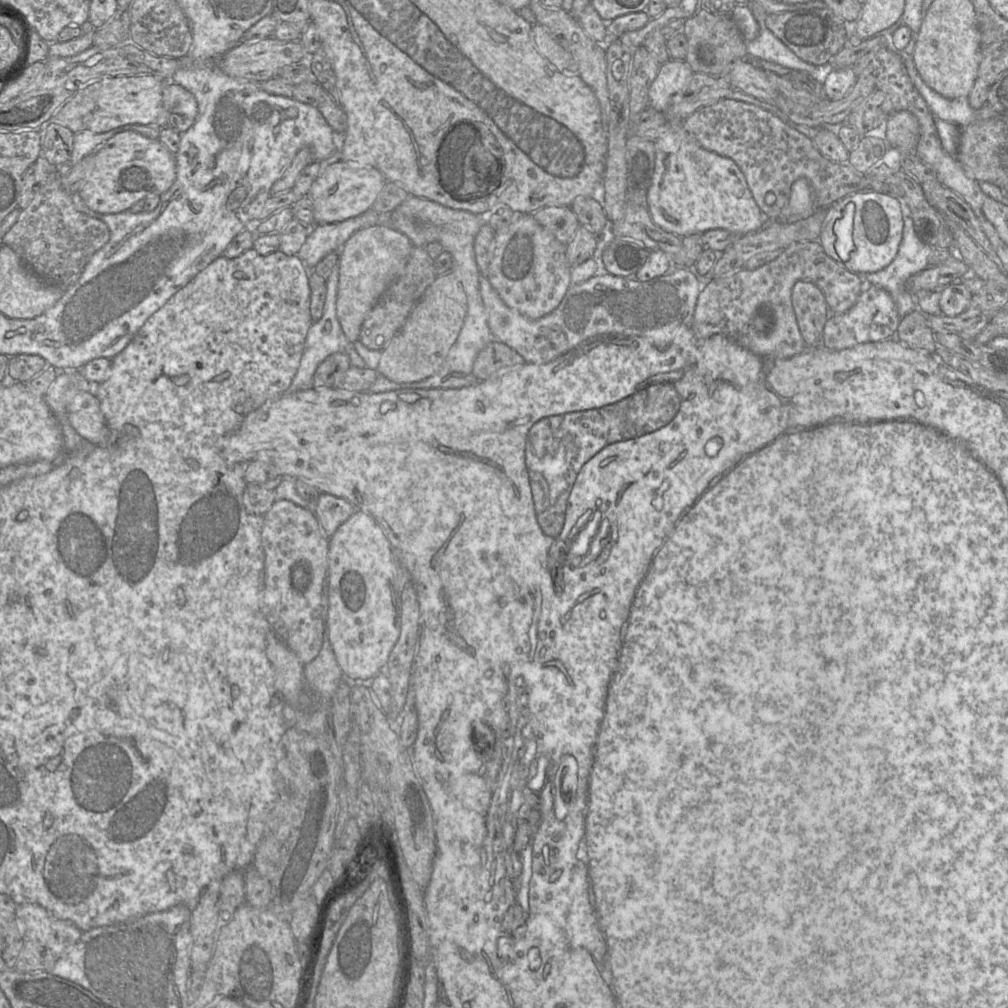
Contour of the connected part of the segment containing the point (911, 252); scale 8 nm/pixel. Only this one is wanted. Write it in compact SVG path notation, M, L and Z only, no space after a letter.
M901 202L901 209L904 226L902 241L899 245L897 255L884 269L877 272L858 275L863 277L866 284L877 286L886 290L894 300L900 317L903 318L905 315L915 310L915 297L917 297L916 294L913 295L907 291L905 283L909 277L921 272L929 266L928 257L932 251L932 247L923 243L916 235L913 220L911 218L911 212L905 203Z

